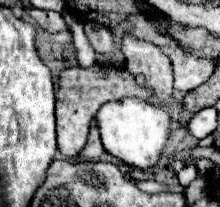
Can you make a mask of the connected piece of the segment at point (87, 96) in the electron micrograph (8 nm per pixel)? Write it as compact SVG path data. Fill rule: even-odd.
M93 64L91 68L65 68L65 72L59 74L59 90L55 94L55 116L57 116L57 148L63 156L67 158L77 158L79 152L83 150L89 134L89 124L97 110L111 100L119 100L125 96L135 96L135 98L149 98L149 90L141 86L131 86L129 88L129 72L125 68L115 68L109 64Z

